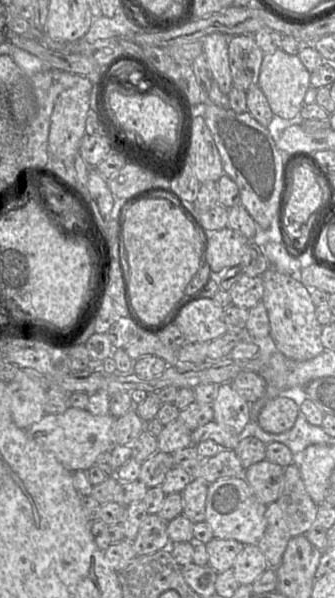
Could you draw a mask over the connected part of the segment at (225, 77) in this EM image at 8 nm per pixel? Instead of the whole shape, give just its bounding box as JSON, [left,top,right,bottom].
[202,33,234,95]

